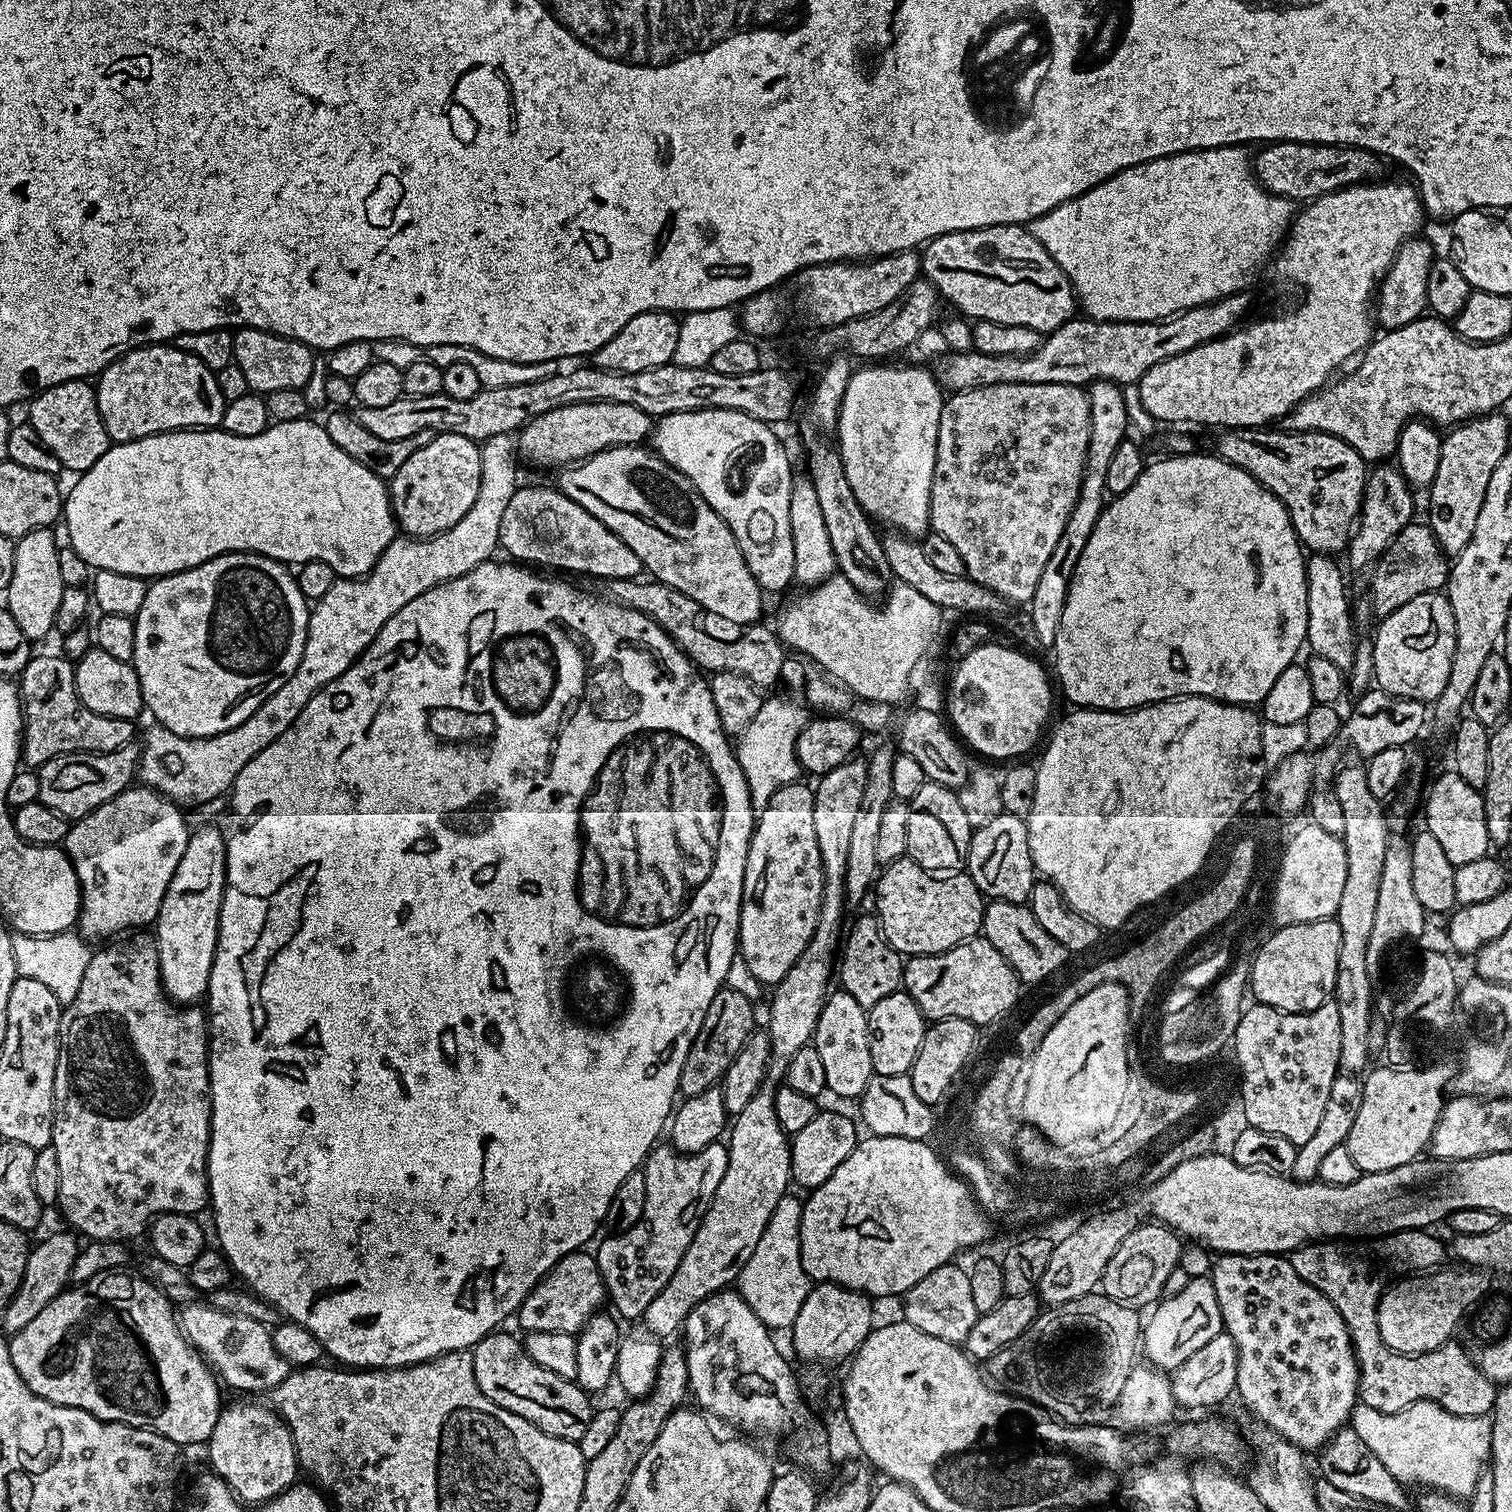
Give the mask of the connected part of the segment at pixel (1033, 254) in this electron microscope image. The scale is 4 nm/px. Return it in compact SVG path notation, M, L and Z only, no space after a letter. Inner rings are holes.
M995 224L989 228L971 228L965 232L936 236L923 245L920 266L923 279L931 282L941 297L957 308L953 308L957 313L973 321L989 320L1002 322L1006 326L1030 326L1030 330L1047 334L1058 330L1058 326L1073 319L1078 312L1076 291L1066 273L1032 237L1031 231L1019 224Z

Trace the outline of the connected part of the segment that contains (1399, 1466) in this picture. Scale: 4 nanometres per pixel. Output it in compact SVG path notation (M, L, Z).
M1423 1400L1417 1404L1412 1404L1406 1410L1395 1412L1394 1414L1382 1414L1370 1406L1357 1403L1356 1408L1352 1411L1350 1427L1356 1431L1358 1438L1362 1442L1366 1442L1366 1446L1370 1446L1370 1450L1374 1450L1374 1454L1378 1454L1378 1462L1382 1462L1382 1466L1386 1466L1386 1470L1390 1470L1390 1474L1394 1474L1396 1480L1408 1486L1411 1486L1411 1484L1424 1484L1420 1486L1428 1490L1446 1492L1449 1496L1459 1496L1461 1498L1471 1497L1473 1490L1476 1488L1476 1483L1480 1481L1481 1476L1485 1475L1486 1465L1489 1463L1492 1454L1492 1422L1488 1416L1455 1416L1447 1412L1442 1406L1438 1406L1429 1400Z

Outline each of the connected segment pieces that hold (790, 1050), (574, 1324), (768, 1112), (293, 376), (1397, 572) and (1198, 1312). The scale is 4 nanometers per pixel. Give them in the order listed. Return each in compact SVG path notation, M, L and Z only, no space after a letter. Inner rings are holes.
M853 758L819 777L814 784L814 834L818 838L818 850L824 867L824 893L816 933L812 935L808 948L798 958L798 962L794 962L786 978L782 978L773 991L776 993L772 996L772 1017L768 1020L766 1035L772 1045L772 1055L776 1058L793 1056L803 1044L813 1039L820 1011L824 1009L824 1001L830 992L828 979L831 976L833 979L834 976L834 957L837 955L842 929L845 927L844 879L850 829L854 826L854 818L860 809L860 799L864 797L867 777L867 763L863 759Z
M577 1250L562 1257L553 1268L530 1290L530 1294L518 1309L520 1324L525 1333L557 1332L576 1334L590 1317L601 1311L600 1303L605 1303L604 1279L595 1255L588 1250Z
M761 1090L746 1102L746 1110L742 1110L731 1121L730 1132L732 1137L726 1140L728 1150L728 1165L726 1174L722 1182L718 1182L718 1190L712 1199L712 1205L702 1218L698 1230L694 1234L694 1242L682 1254L682 1262L678 1262L678 1270L666 1282L666 1286L646 1306L642 1323L649 1328L651 1335L656 1338L660 1336L672 1336L680 1328L680 1323L688 1315L695 1313L700 1305L715 1292L725 1291L729 1286L735 1285L740 1279L740 1272L746 1266L746 1262L754 1254L762 1234L768 1229L770 1218L774 1215L785 1199L788 1184L792 1174L792 1149L789 1137L784 1131L784 1127L778 1122L776 1117L776 1098L771 1091Z
M237 328L232 341L232 359L246 377L249 389L256 394L267 394L274 390L303 390L318 363L317 353L310 346L266 330Z
M1427 523L1407 524L1371 569L1372 581L1368 584L1366 597L1371 615L1376 618L1386 617L1398 610L1398 606L1406 606L1410 598L1418 598L1418 594L1441 591L1448 583L1449 571L1449 557Z
M1192 1278L1181 1293L1168 1299L1161 1299L1151 1312L1152 1317L1149 1320L1147 1317L1142 1328L1142 1352L1143 1355L1144 1352L1148 1355L1145 1356L1147 1363L1161 1370L1175 1370L1178 1366L1182 1366L1182 1362L1186 1362L1190 1354L1198 1354L1198 1350L1202 1350L1202 1346L1206 1346L1206 1342L1210 1342L1210 1338L1218 1335L1224 1327L1224 1319L1218 1310L1218 1298L1214 1294L1211 1279L1208 1278Z

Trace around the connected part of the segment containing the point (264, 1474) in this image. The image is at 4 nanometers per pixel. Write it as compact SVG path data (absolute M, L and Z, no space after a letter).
M232 1404L221 1411L206 1441L211 1471L228 1483L237 1500L248 1506L264 1504L297 1483L296 1447L290 1430L271 1407Z

